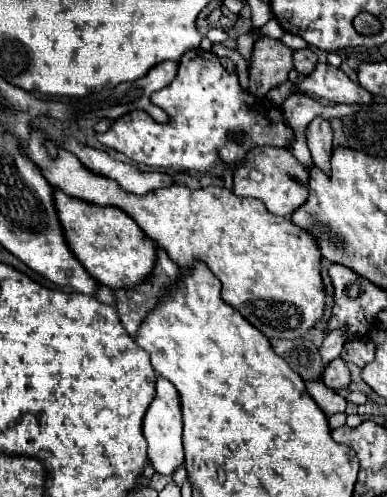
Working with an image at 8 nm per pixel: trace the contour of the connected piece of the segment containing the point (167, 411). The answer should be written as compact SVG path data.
M158 377L158 381L156 381L156 397L146 411L142 429L144 429L144 437L148 441L148 459L158 475L172 475L178 467L184 465L184 451L182 451L182 439L180 439L182 437L180 399L178 399L176 387L162 377Z

